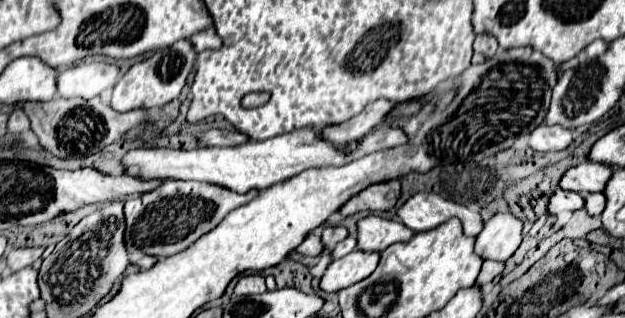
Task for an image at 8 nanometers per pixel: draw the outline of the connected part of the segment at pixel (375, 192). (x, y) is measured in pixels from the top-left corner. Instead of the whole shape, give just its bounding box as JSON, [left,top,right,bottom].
[339,180,399,216]

